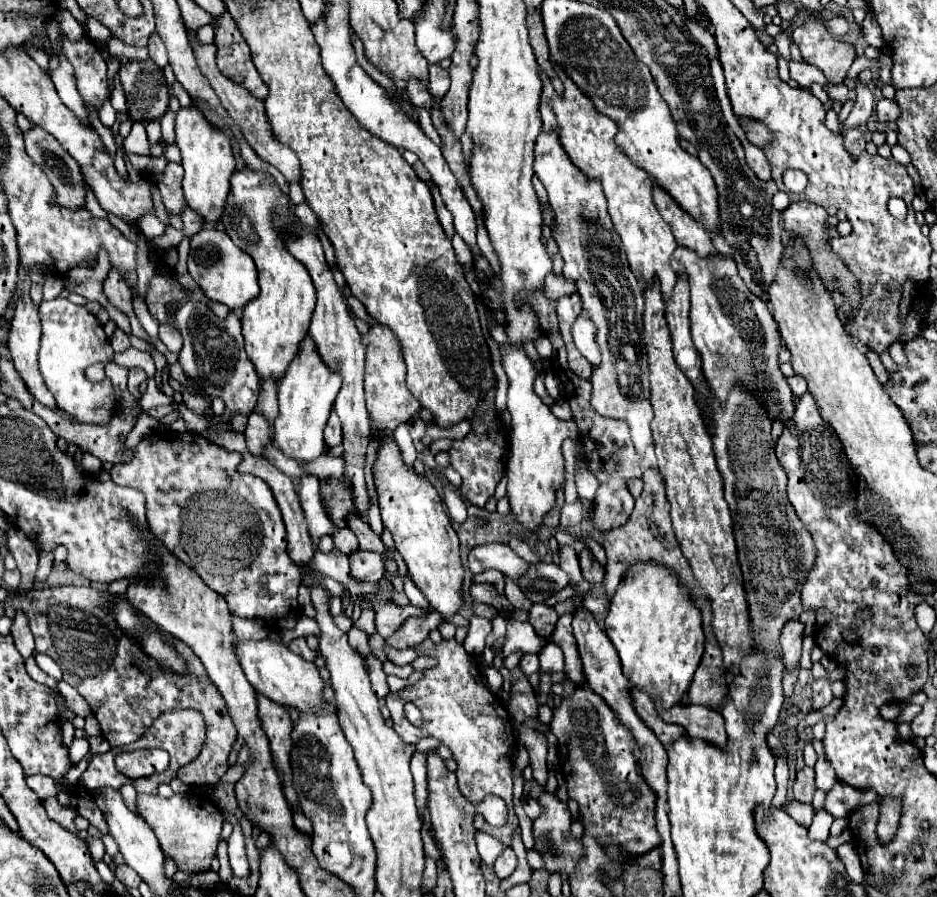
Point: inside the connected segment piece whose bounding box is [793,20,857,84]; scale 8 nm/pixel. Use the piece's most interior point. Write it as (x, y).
(818, 48)

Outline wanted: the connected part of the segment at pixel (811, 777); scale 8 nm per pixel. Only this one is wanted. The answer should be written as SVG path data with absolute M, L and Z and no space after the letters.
M805 766L801 772L797 772L797 778L795 778L795 784L793 784L793 792L795 792L795 800L807 804L813 800L813 794L815 794L817 786L815 786L815 772L813 768Z

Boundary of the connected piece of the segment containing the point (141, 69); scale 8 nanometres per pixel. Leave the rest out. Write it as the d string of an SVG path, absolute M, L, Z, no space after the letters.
M149 58L145 62L129 60L119 70L121 86L127 98L127 114L133 122L151 122L169 110L169 88L163 70Z

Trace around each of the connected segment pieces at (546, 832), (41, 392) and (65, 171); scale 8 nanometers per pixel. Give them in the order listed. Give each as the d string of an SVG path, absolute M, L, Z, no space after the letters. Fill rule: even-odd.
M543 792L539 798L539 804L543 808L541 816L533 822L533 836L535 836L535 850L543 856L545 860L545 870L549 872L563 872L569 876L575 868L575 864L581 860L583 856L583 846L579 844L579 840L575 840L569 832L571 826L571 812L567 808L565 802L553 798L551 794Z
M25 296L15 306L15 314L11 318L11 330L9 330L9 350L13 356L13 364L21 378L25 380L31 394L47 408L57 408L51 392L47 390L43 376L37 366L37 352L39 352L39 340L41 340L41 320L39 320L39 308L33 304L29 296Z
M33 126L23 136L25 136L27 154L51 180L57 192L57 204L73 210L85 208L87 190L79 164L43 128Z

